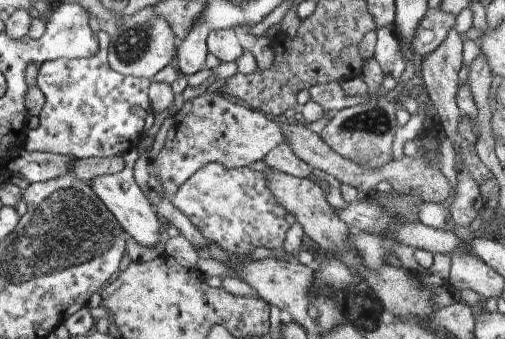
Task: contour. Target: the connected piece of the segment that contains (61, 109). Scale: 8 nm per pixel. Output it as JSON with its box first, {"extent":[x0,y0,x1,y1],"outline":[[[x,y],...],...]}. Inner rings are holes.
{"extent":[24,31,151,159],"outline":[[[99,31],[96,35],[99,48],[92,57],[58,58],[49,60],[39,67],[36,87],[43,93],[46,101],[43,110],[38,115],[39,127],[29,130],[25,135],[24,149],[26,151],[71,155],[76,159],[122,156],[134,147],[137,148],[140,139],[145,135],[145,119],[151,110],[148,97],[151,79],[123,76],[113,71],[108,61],[111,36],[105,31]]]}

